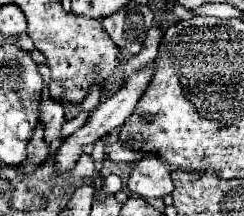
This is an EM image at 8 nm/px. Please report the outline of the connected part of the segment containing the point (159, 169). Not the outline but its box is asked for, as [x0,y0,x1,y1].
[128,156,174,198]

